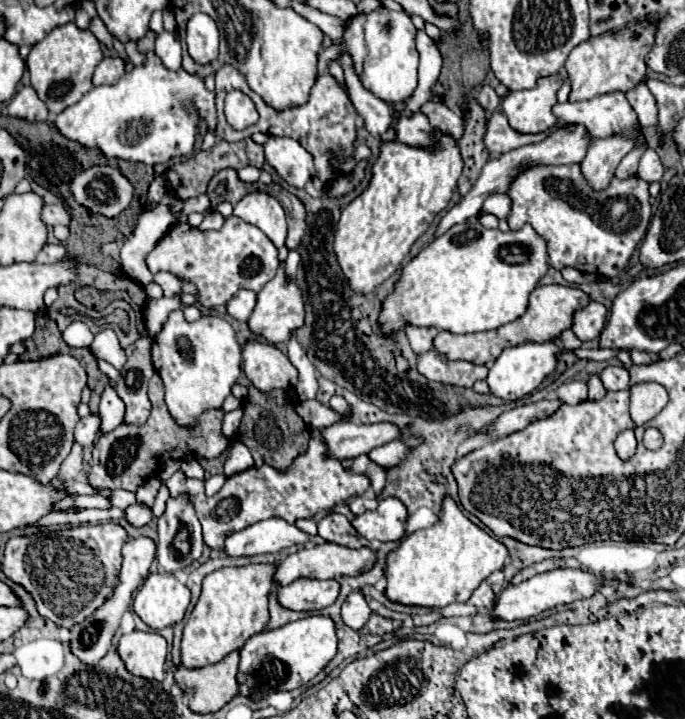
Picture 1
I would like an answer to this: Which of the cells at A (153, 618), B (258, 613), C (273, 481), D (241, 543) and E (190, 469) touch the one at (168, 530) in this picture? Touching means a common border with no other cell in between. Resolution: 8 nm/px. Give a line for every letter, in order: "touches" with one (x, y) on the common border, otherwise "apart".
A: touches (170, 574)
B: apart
C: touches (194, 514)
D: apart
E: apart

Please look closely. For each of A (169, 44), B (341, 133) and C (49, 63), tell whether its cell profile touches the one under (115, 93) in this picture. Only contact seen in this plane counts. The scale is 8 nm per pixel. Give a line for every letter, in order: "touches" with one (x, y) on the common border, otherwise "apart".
A: touches (163, 64)
B: touches (216, 110)
C: touches (72, 103)

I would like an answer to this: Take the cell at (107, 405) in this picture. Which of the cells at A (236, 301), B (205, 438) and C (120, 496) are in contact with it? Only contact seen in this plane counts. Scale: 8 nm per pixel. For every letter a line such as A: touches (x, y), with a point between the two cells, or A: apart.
A: apart
B: touches (112, 430)
C: apart

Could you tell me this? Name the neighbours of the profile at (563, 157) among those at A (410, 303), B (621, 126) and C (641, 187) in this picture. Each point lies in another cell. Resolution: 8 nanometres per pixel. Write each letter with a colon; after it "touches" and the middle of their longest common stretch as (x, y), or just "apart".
A: touches (451, 227)
B: touches (582, 126)
C: touches (540, 165)

